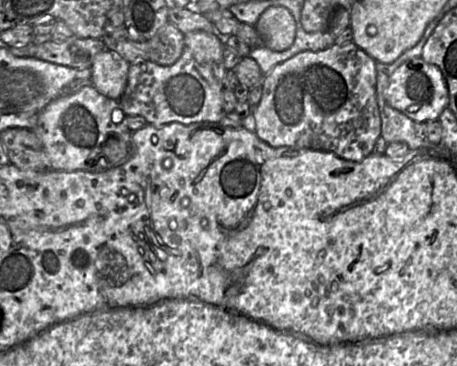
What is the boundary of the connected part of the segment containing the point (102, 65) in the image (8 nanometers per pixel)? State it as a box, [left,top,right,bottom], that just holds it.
[90,50,129,101]

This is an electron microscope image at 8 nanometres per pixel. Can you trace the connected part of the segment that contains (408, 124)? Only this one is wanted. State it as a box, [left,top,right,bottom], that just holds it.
[377,69,439,150]

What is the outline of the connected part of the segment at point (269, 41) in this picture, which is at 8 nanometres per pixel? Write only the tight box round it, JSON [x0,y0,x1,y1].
[255,6,296,52]

